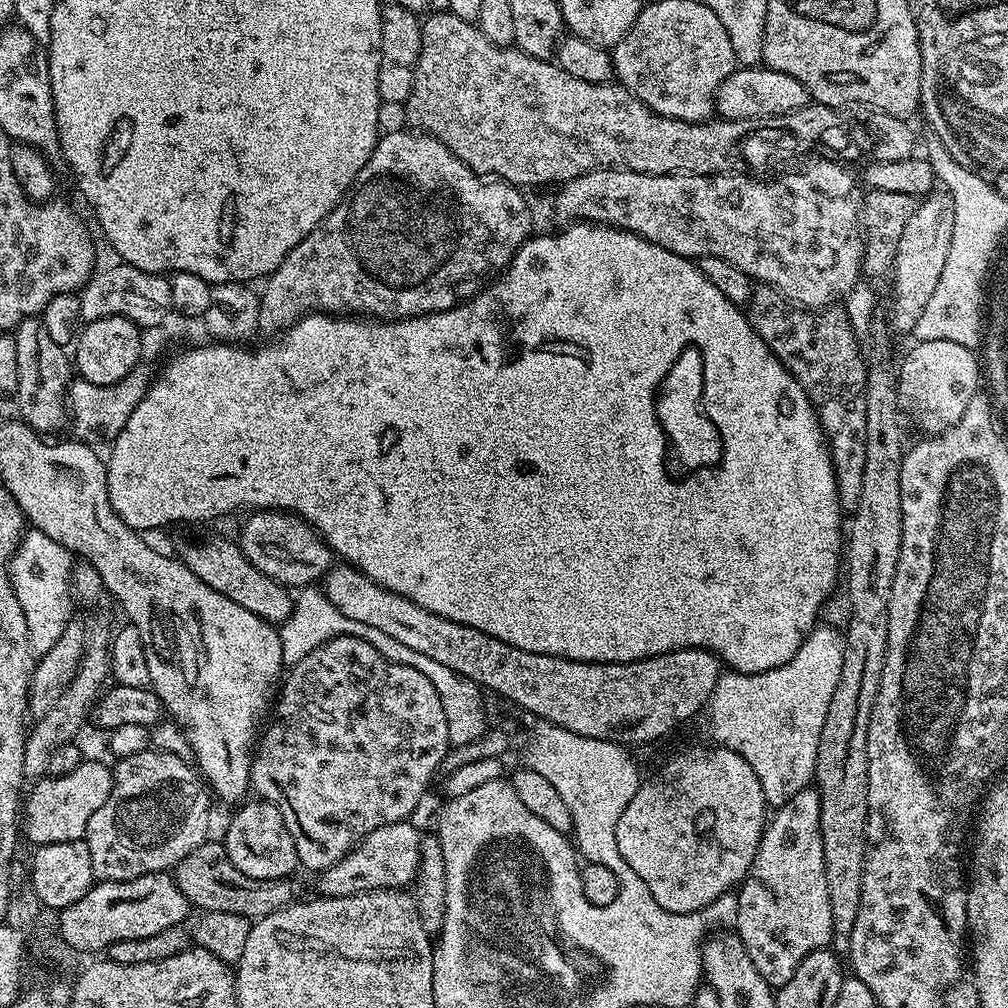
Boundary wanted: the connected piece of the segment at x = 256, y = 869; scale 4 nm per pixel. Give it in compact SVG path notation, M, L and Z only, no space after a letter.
M259 798L250 800L237 807L241 808L233 814L232 821L229 822L228 829L225 830L224 837L222 837L226 854L230 854L230 862L234 862L234 866L238 866L238 870L242 870L242 874L246 874L250 878L283 880L291 877L292 871L298 868L298 861L294 850L294 837L290 834L290 830L286 830L286 822L282 822L282 814L278 814L278 810L268 800Z

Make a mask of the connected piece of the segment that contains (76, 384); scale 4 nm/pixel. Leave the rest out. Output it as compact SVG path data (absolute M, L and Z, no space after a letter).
M139 364L125 378L122 378L118 382L108 383L106 386L98 386L96 383L86 382L79 378L73 379L69 383L66 392L66 402L70 415L70 428L72 424L73 435L78 440L82 442L96 442L96 439L104 438L106 442L110 442L125 429L126 422L130 420L130 415L132 415L133 410L137 408L138 403L141 402L147 392L150 376L147 376L144 367L145 365Z

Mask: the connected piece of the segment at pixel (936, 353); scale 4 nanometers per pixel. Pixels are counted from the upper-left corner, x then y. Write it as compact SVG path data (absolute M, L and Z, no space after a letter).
M946 339L923 340L914 344L914 348L905 356L897 371L897 392L901 411L925 435L940 435L950 426L956 425L962 414L969 408L970 402L979 393L982 384L982 366L977 353L958 342L949 342Z

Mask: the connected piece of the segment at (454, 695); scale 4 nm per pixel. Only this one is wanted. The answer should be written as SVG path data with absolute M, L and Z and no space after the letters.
M309 586L295 593L292 613L284 619L283 624L279 625L278 631L282 642L282 658L288 666L302 662L302 658L306 658L310 650L318 650L318 646L322 646L328 640L339 636L357 636L368 640L370 646L374 646L374 650L378 650L390 662L398 662L402 666L414 666L414 670L422 670L422 674L430 678L434 690L438 690L438 698L442 698L442 706L446 710L449 745L474 742L474 738L487 732L490 727L488 712L484 709L485 693L480 685L470 682L470 678L440 665L439 662L434 662L434 658L420 653L419 650L413 650L410 646L397 642L396 639L390 638L390 634L385 634L382 630L374 630L370 626L362 626L362 622L354 622L354 618L346 618L342 610L338 610L324 597L319 587Z

